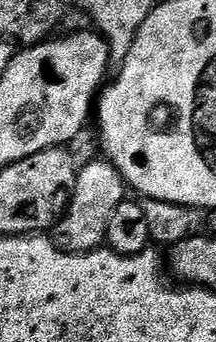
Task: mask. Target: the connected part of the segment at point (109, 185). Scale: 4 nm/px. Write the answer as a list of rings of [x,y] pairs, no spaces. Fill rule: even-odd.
[[[97,157],[93,163],[88,163],[79,168],[76,173],[76,184],[72,190],[72,198],[68,200],[67,207],[63,208],[62,214],[59,216],[58,222],[51,232],[50,238],[60,251],[65,251],[71,255],[84,255],[88,251],[98,251],[105,246],[108,234],[107,227],[110,226],[110,217],[114,214],[114,209],[118,209],[118,205],[126,202],[126,184],[124,179],[118,173],[118,169],[113,163],[109,163],[103,157]]]

